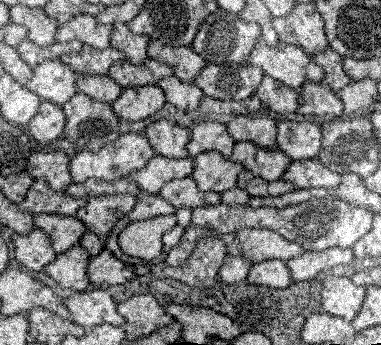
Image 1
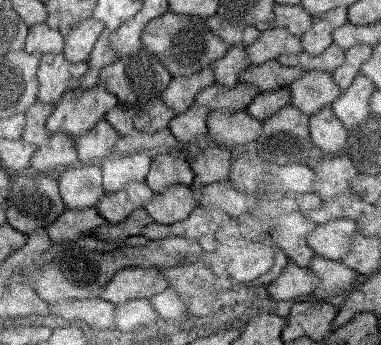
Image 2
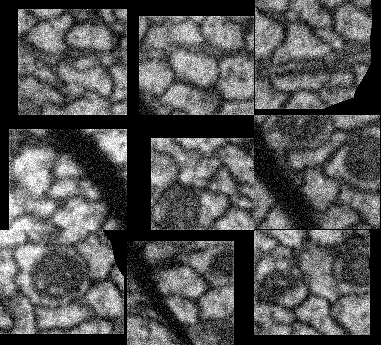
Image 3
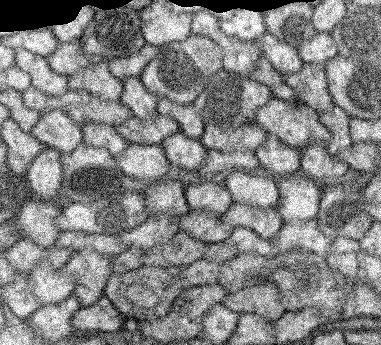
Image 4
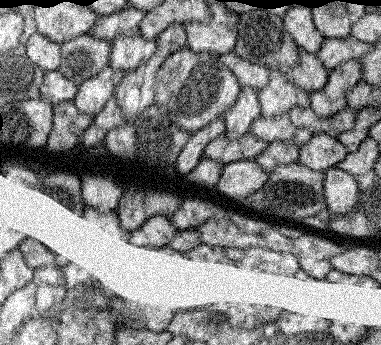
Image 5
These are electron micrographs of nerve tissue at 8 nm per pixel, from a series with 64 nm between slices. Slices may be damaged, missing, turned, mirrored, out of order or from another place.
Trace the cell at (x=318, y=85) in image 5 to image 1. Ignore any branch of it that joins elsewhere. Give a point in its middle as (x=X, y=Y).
(x=62, y=7)

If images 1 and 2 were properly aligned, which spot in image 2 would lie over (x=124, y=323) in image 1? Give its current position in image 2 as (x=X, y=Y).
(x=282, y=338)

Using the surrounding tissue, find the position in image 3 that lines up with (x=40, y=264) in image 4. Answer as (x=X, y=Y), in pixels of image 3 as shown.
(x=20, y=221)

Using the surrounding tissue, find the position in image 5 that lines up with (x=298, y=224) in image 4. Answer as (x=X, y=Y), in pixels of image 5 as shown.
(x=101, y=210)

